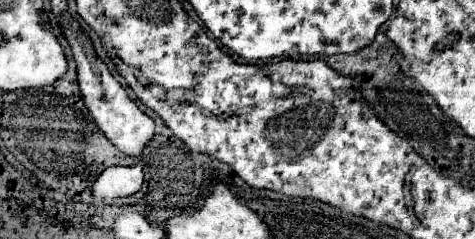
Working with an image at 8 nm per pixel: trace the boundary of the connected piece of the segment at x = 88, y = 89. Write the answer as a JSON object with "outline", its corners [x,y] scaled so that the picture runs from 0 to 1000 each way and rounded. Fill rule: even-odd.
{"outline":[[[152,92],[152,126],[135,126],[139,159],[147,167],[152,234],[160,251],[164,293],[164,360],[177,410],[181,452],[189,460],[202,527],[223,561],[223,577],[261,644],[269,653],[295,653],[307,594],[324,569],[324,510],[312,494],[265,393],[257,351],[232,310],[223,268],[202,234],[189,159],[164,117],[164,100]]]}

